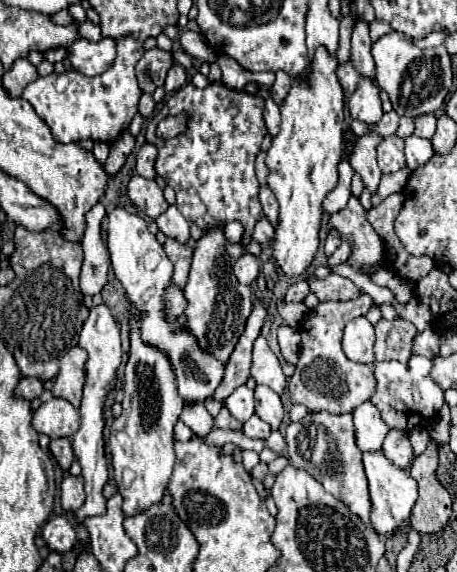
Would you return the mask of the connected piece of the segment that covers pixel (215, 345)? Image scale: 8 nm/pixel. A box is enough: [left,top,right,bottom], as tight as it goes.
[184,225,260,363]

